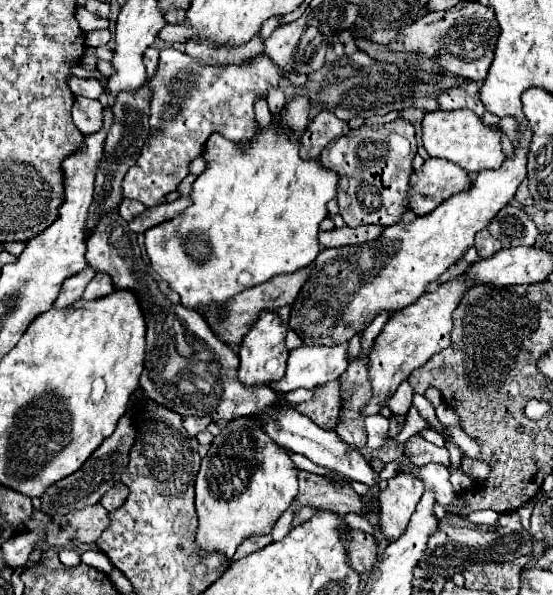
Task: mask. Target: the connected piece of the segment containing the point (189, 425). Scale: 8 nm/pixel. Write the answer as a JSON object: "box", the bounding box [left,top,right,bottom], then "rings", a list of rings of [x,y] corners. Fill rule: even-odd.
{"box":[183,416,211,438],"rings":[[[183,416],[183,428],[187,430],[187,434],[191,436],[191,438],[195,438],[201,430],[205,430],[207,428],[207,424],[209,424],[211,420],[209,418],[195,418],[195,416]]]}

